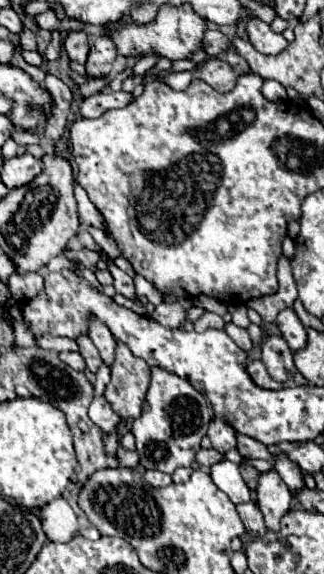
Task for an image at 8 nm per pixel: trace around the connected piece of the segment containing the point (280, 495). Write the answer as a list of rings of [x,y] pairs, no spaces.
[[[268,469],[260,473],[260,485],[258,491],[258,505],[262,509],[266,527],[276,531],[280,527],[280,517],[292,507],[292,493],[288,493],[288,485],[280,481],[280,475],[276,469]]]

